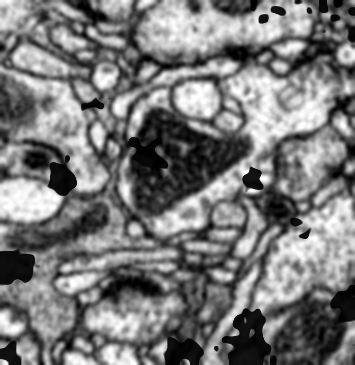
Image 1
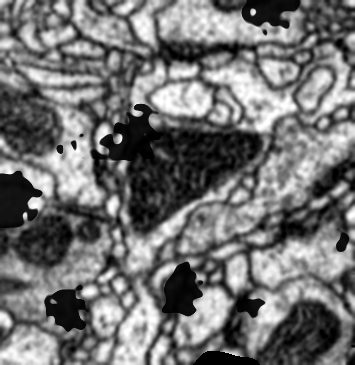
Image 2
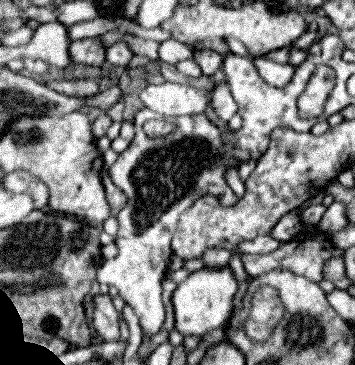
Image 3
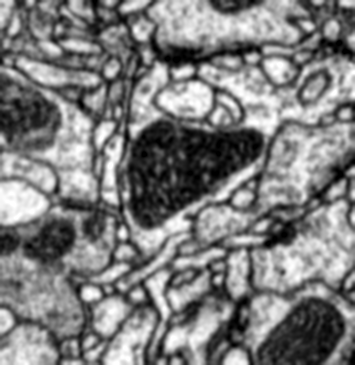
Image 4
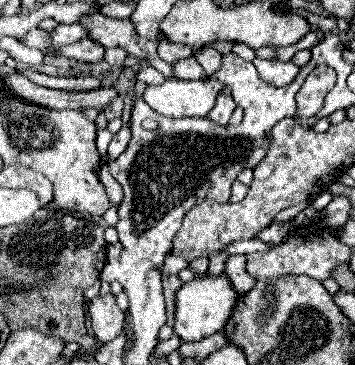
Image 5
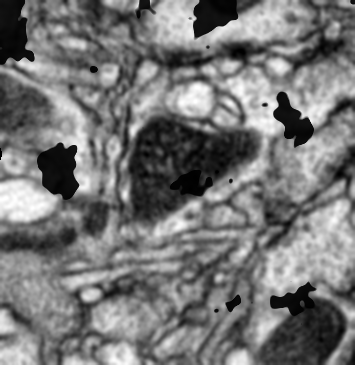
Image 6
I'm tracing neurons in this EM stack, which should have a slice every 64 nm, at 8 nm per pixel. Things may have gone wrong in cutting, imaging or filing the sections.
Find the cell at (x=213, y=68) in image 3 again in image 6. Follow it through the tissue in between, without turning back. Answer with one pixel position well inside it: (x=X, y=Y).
(x=231, y=65)

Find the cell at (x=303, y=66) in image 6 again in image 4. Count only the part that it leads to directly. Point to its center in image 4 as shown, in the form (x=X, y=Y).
(x=173, y=168)

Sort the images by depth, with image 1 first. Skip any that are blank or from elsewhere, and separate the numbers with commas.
1, 6, 4, 2, 5, 3

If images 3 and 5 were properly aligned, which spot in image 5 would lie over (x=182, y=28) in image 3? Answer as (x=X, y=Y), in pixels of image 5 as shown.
(x=182, y=28)

